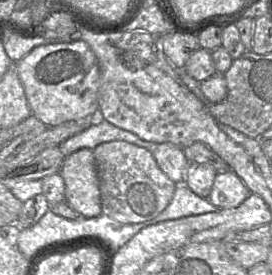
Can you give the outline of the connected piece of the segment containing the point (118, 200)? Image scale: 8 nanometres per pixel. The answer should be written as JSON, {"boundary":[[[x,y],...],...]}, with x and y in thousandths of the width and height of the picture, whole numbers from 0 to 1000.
{"boundary":[[[401,513],[342,545],[375,778],[456,815],[500,815],[566,796],[621,745],[651,669],[581,604],[540,542],[463,513]]]}

